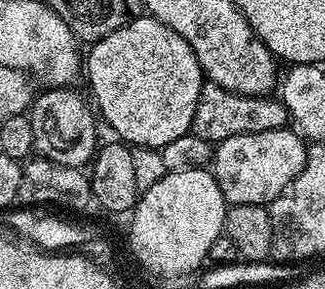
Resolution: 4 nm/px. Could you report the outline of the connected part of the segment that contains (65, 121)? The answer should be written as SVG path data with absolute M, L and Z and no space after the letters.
M50 88L35 97L28 117L32 124L34 149L43 158L61 166L85 167L95 157L94 118L91 107L72 88Z

